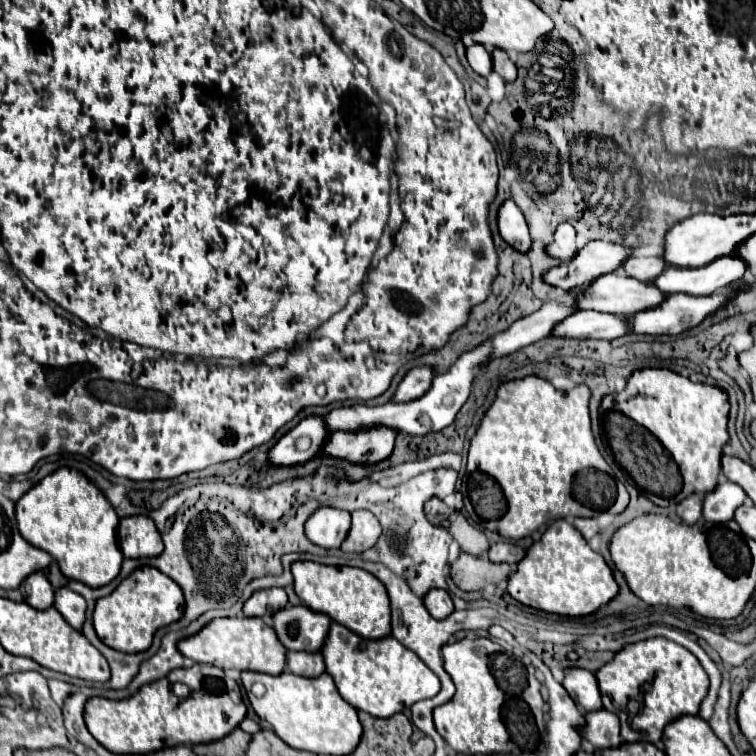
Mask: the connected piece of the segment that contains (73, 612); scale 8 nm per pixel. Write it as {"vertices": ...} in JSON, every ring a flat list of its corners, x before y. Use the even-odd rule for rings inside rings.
{"vertices":[[58,588,58,590,54,590,54,594,56,594,54,606,58,608,58,612,66,618,66,622,68,622,72,628,80,630,82,624,84,624,86,600,84,600,80,594,72,592,70,588]]}

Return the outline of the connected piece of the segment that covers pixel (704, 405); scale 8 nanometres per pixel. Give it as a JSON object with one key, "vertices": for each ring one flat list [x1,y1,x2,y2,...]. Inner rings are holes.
{"vertices":[[644,368,632,372,626,388,612,398,624,416,650,430,672,454,682,474,682,494,678,494,678,502,694,492,706,494,714,490,716,474,720,472,722,446,728,442,726,424,730,404,724,390,690,382,672,370]]}

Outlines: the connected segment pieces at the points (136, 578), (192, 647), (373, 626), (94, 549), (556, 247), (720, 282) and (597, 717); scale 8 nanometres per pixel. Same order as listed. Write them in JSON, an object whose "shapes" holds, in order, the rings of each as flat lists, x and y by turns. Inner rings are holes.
{"shapes":[[[140,566,124,578,116,590,96,602,94,628,102,642,120,652,144,652,150,648,154,632,176,622,184,612,184,594,180,586,158,568]],[[214,618,200,632,178,642,182,656,200,662,214,664,222,670,252,670,264,674,280,674,286,666,286,648,280,644,276,632,262,618]],[[294,562,294,592,314,612,328,614,334,622,350,628,362,638,380,640,390,634,390,600,378,578,362,568,324,566,318,562]],[[62,466,42,478,16,502,16,522,22,538,46,550,58,562,66,578,98,588,118,576,124,560,116,534,118,514,110,502,106,502,100,488,82,472]],[[558,224,552,242,546,246,546,254,560,258,560,260,570,260,576,254,578,246,576,246,576,232,570,224]],[[718,258,700,268,668,266,652,282,666,296,678,294,678,292,706,296,726,288,734,280,740,280,744,274,746,274,746,264,740,258]],[[594,710,584,714,586,724,580,726,580,736,586,738,594,748,616,748,622,744,620,738,620,722,616,714,610,714,608,710]]]}

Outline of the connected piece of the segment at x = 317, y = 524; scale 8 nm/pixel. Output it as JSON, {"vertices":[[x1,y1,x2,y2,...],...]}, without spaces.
{"vertices":[[320,506,304,522,304,534,322,548,340,548,350,528,350,512,332,506]]}

